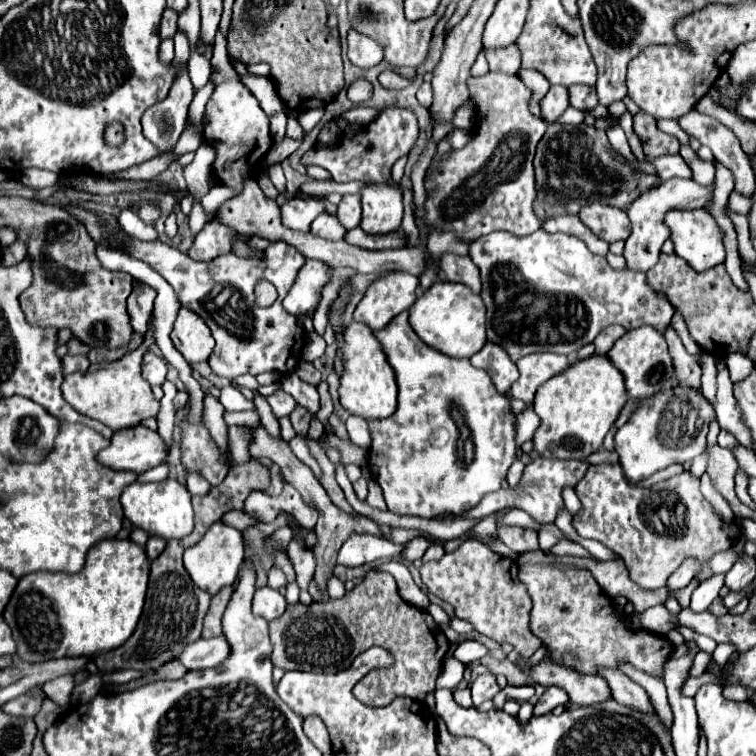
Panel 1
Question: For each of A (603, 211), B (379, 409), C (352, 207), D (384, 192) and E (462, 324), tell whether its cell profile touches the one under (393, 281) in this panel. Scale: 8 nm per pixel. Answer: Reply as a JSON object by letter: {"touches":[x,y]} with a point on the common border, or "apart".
{"A":"apart","B":{"touches":[365,324]},"C":"apart","D":"apart","E":{"touches":[414,301]}}

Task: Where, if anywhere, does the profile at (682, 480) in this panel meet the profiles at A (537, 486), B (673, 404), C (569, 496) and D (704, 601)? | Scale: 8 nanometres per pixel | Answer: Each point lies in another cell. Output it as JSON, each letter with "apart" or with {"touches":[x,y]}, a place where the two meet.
{"A":{"touches":[581,477]},"B":{"touches":[625,476]},"C":{"touches":[577,501]},"D":{"touches":[707,578]}}

